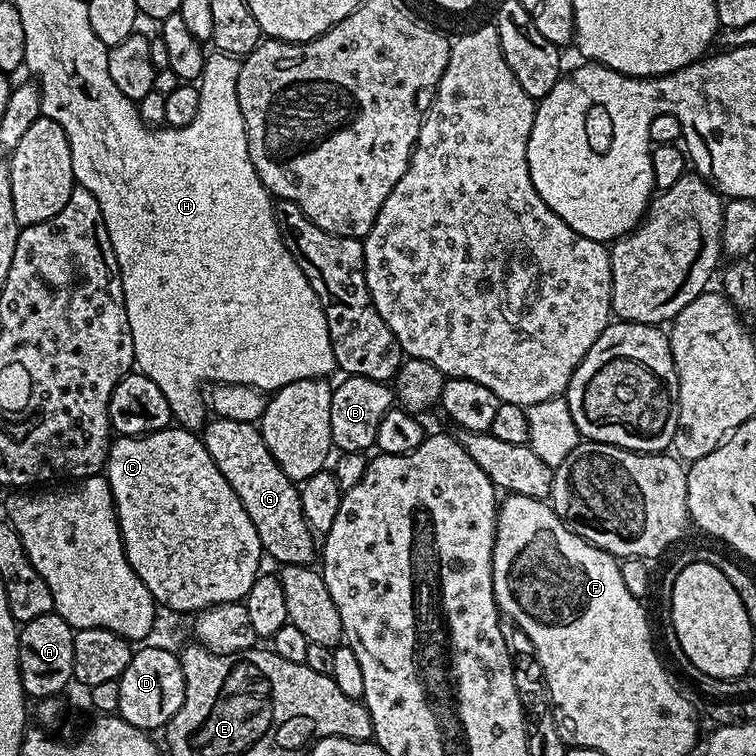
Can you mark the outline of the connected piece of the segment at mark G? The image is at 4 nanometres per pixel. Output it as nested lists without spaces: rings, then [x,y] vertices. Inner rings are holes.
[[[212,418],[202,429],[202,439],[210,458],[214,458],[214,466],[222,470],[222,478],[230,482],[242,506],[246,506],[246,514],[250,514],[250,522],[254,522],[254,530],[258,530],[261,549],[267,555],[269,552],[280,566],[311,565],[312,559],[318,556],[318,540],[304,521],[300,488],[297,481],[282,474],[278,462],[274,462],[270,450],[266,450],[259,427],[250,422]]]

